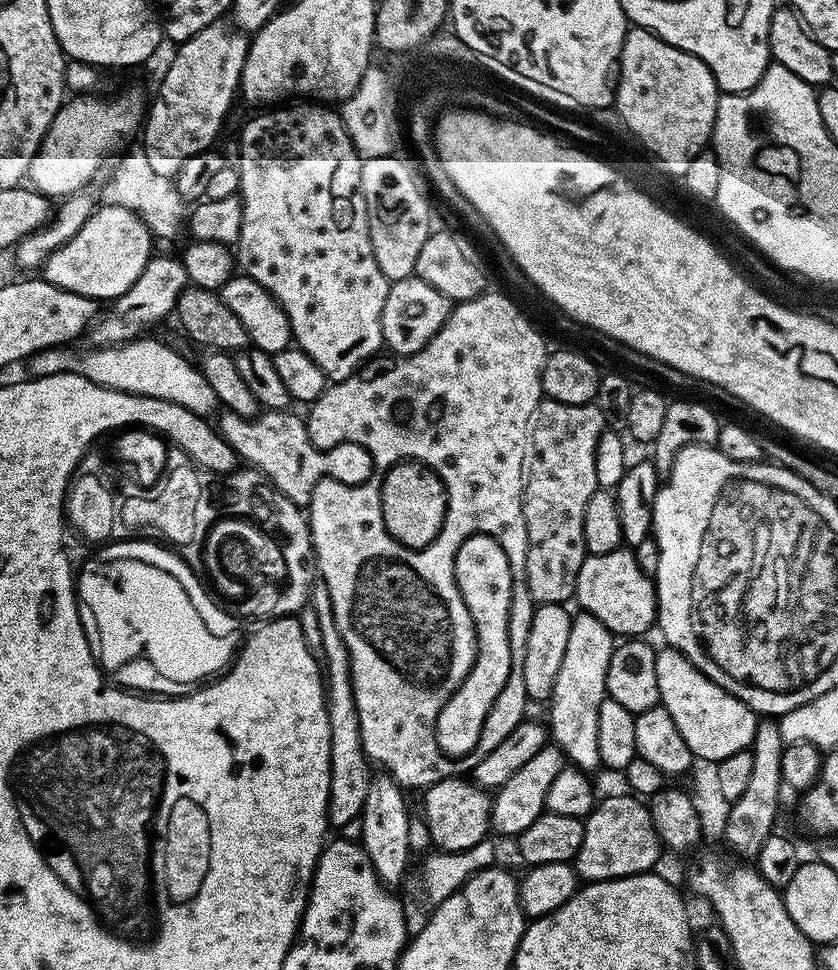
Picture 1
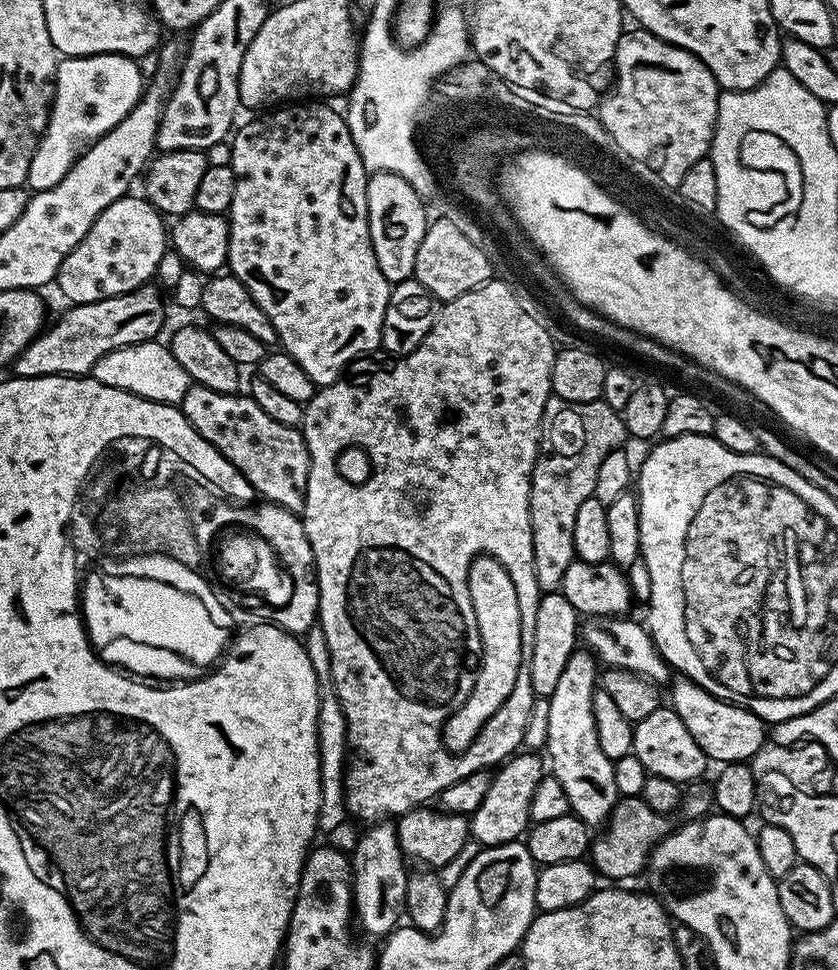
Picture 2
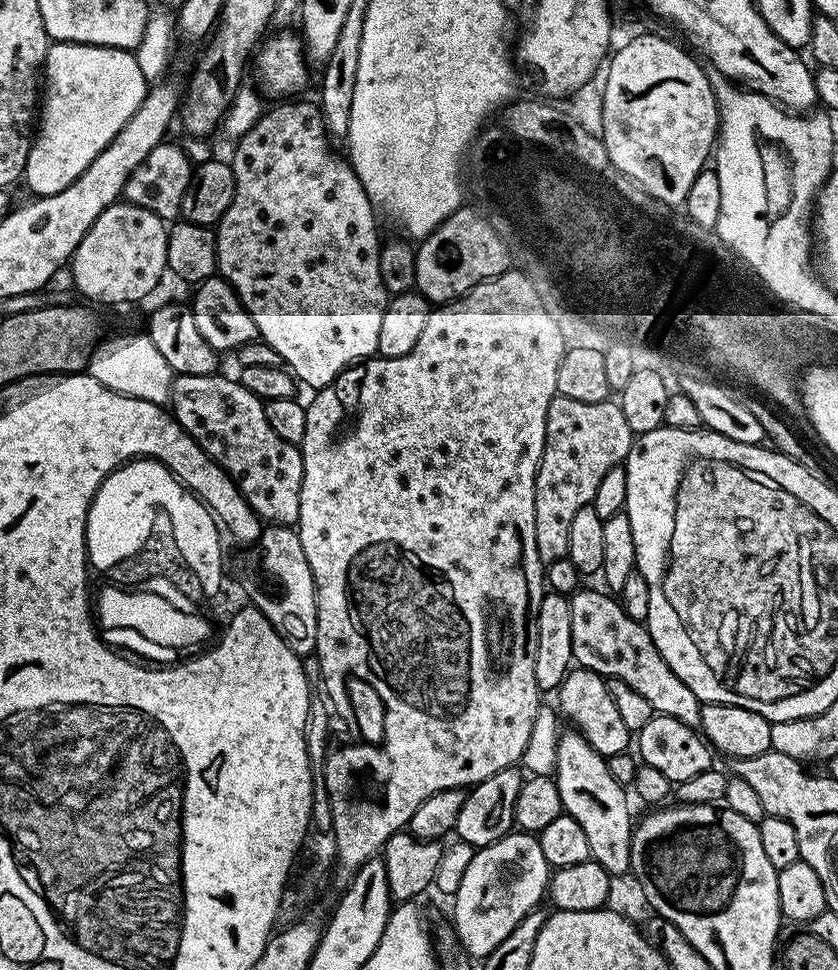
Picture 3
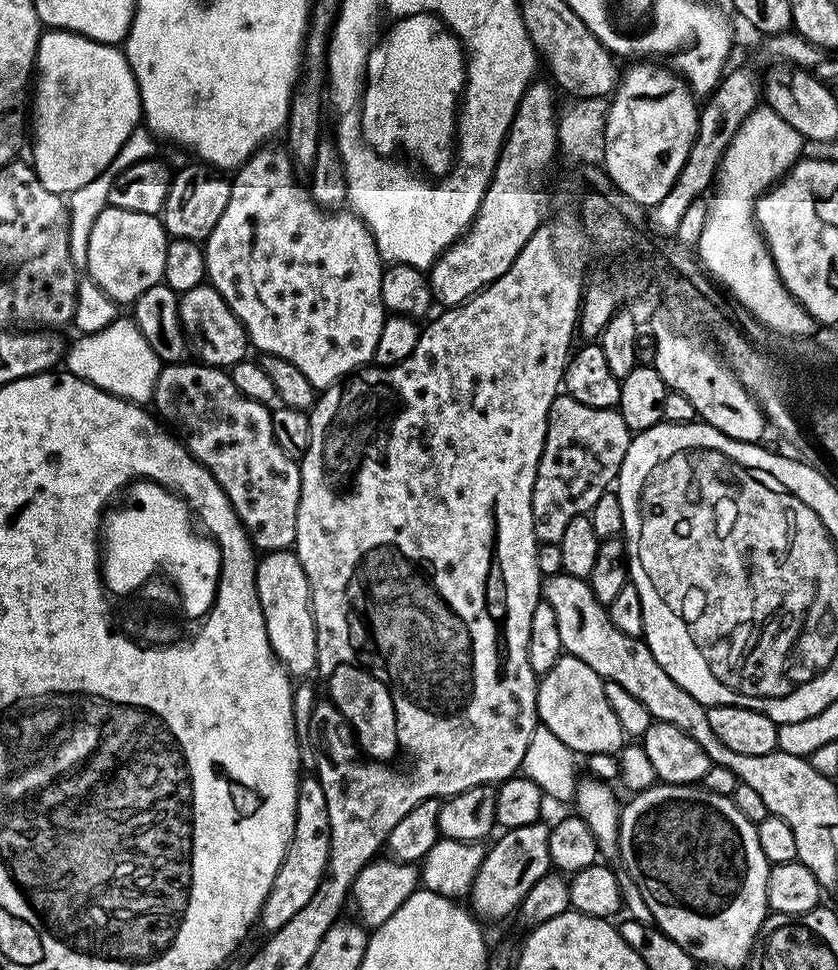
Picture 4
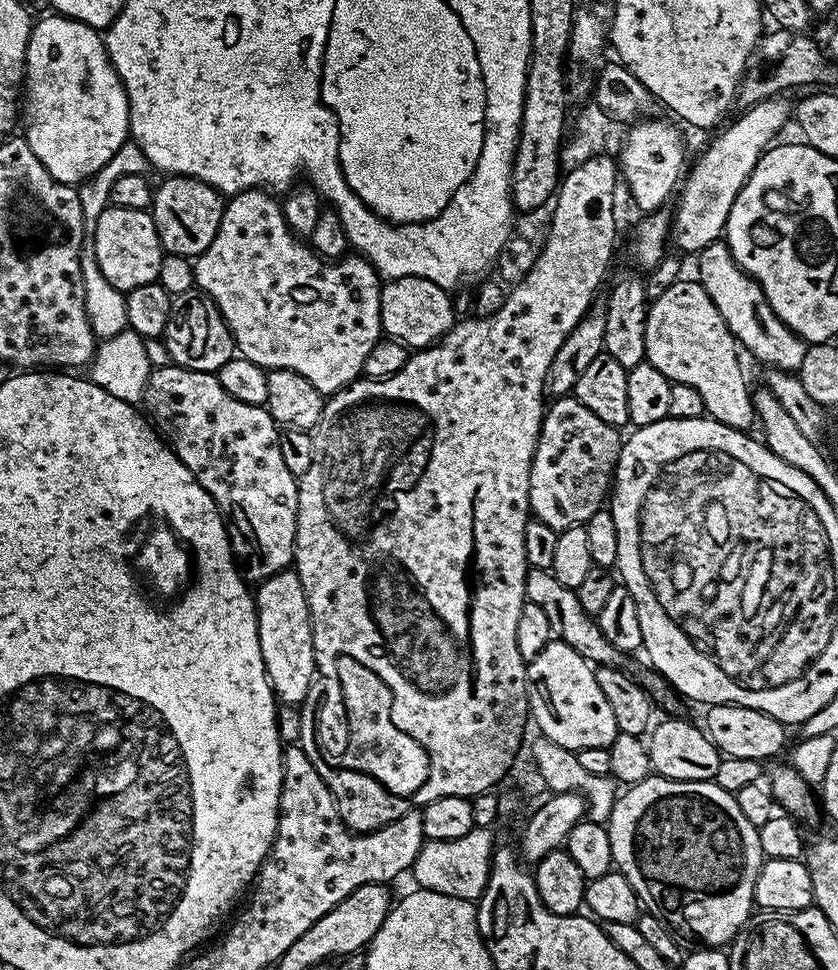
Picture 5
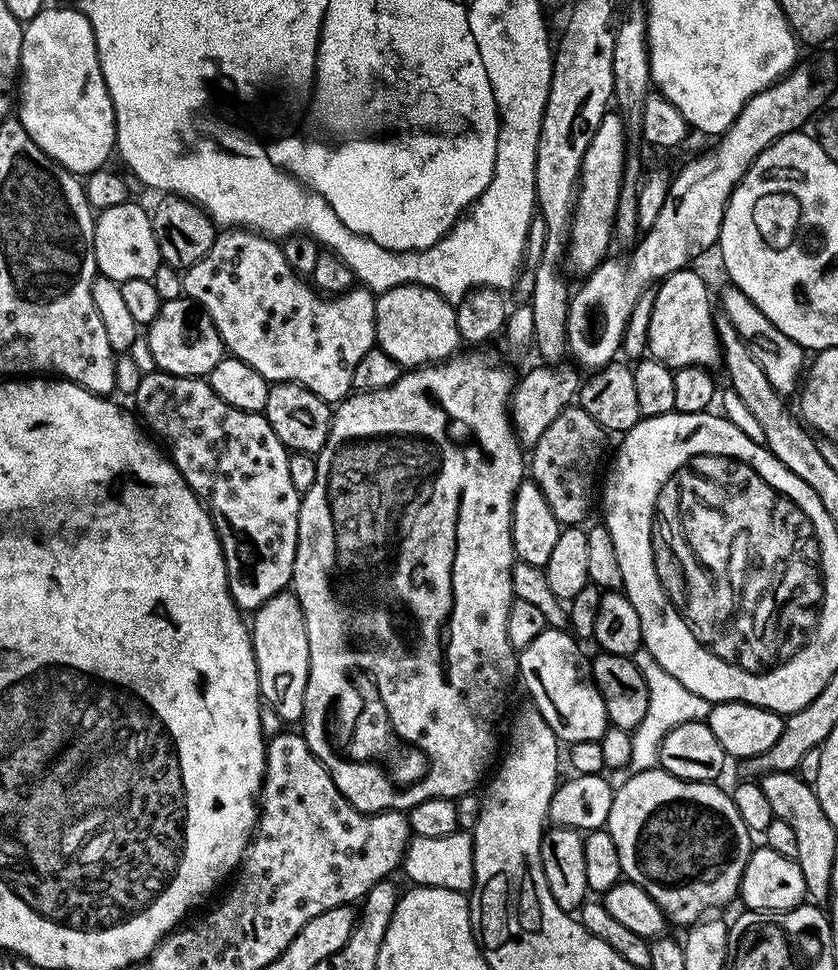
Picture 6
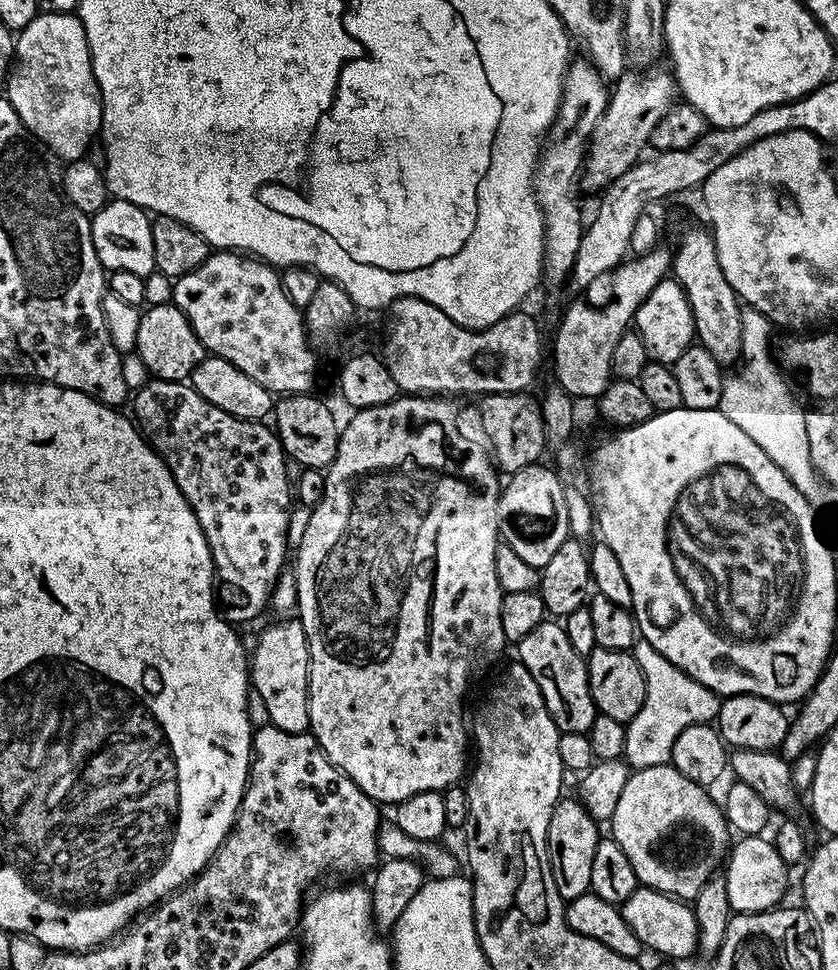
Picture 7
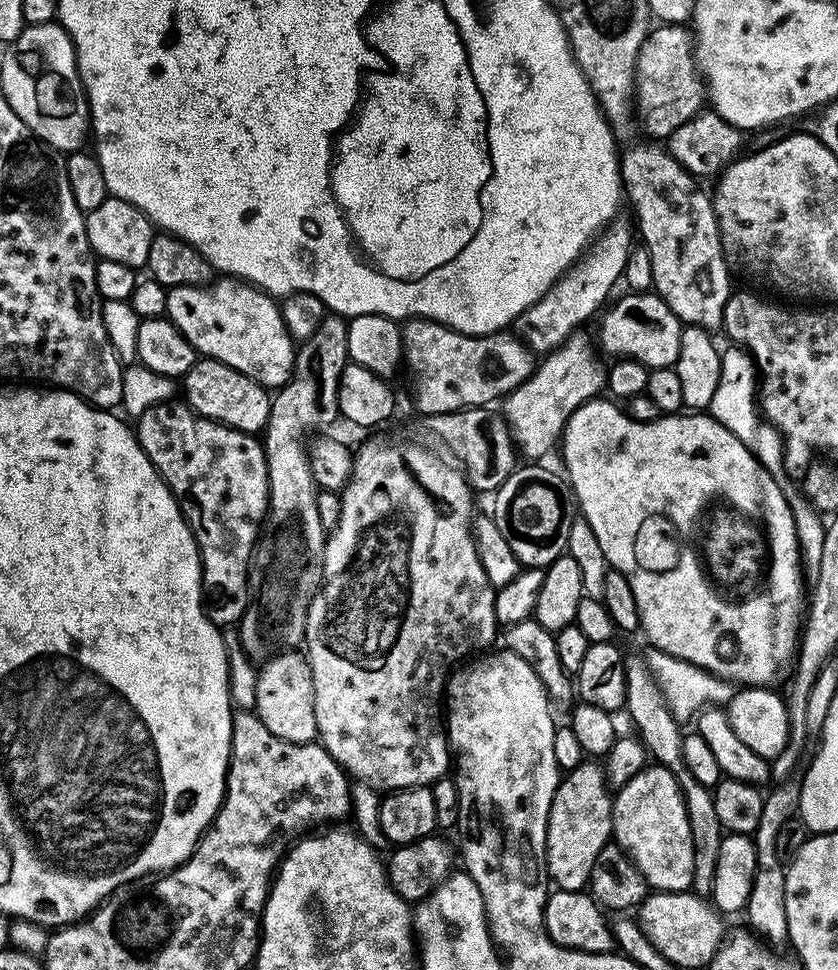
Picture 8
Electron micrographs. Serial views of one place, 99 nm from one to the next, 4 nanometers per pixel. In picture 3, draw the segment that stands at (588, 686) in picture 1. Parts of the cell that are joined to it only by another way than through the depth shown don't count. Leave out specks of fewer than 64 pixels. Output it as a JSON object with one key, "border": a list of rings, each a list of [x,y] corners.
{"border":[[[566,730],[559,733],[554,779],[562,798],[564,812],[582,826],[586,842],[590,842],[590,857],[597,860],[609,876],[628,876],[632,867],[632,829],[634,816],[628,809],[625,785],[614,782],[605,756],[598,754],[582,733]]]}

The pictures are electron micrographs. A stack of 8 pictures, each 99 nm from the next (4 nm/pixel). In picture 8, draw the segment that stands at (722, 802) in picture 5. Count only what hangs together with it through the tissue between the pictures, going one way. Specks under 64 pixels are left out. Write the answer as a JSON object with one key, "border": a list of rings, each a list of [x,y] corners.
{"border":[[[645,766],[626,786],[615,793],[612,806],[615,843],[638,866],[653,889],[687,892],[694,878],[694,842],[690,832],[684,795],[668,768]]]}

